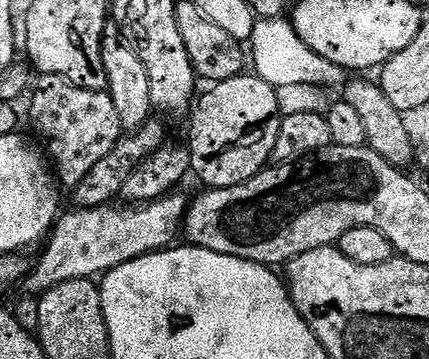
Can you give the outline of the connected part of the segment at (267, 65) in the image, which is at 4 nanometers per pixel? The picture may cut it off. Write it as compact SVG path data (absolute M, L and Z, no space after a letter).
M258 17L253 24L252 46L251 62L252 65L253 62L257 65L256 77L270 82L275 87L286 86L287 84L311 84L322 88L342 85L343 71L341 67L331 64L331 60L319 56L319 52L312 50L299 37L297 29L293 27L293 23L288 17Z

